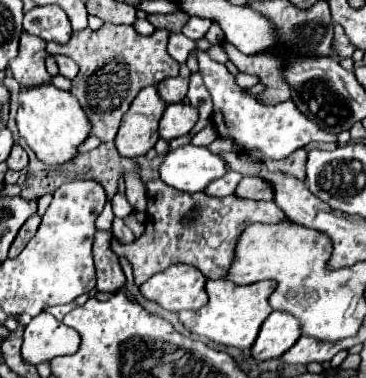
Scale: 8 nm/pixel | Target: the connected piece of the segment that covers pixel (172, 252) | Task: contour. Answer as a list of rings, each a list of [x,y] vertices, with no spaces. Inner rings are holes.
[[[160,179],[146,181],[148,209],[146,209],[146,229],[130,245],[122,245],[114,235],[110,249],[116,255],[124,255],[134,269],[134,283],[146,283],[154,273],[168,269],[176,263],[186,263],[198,267],[208,279],[222,279],[234,261],[234,243],[242,235],[248,223],[278,223],[284,221],[282,209],[274,201],[244,201],[240,197],[208,197],[204,193],[182,193],[170,189]],[[184,217],[192,217],[188,225],[182,225]]]

